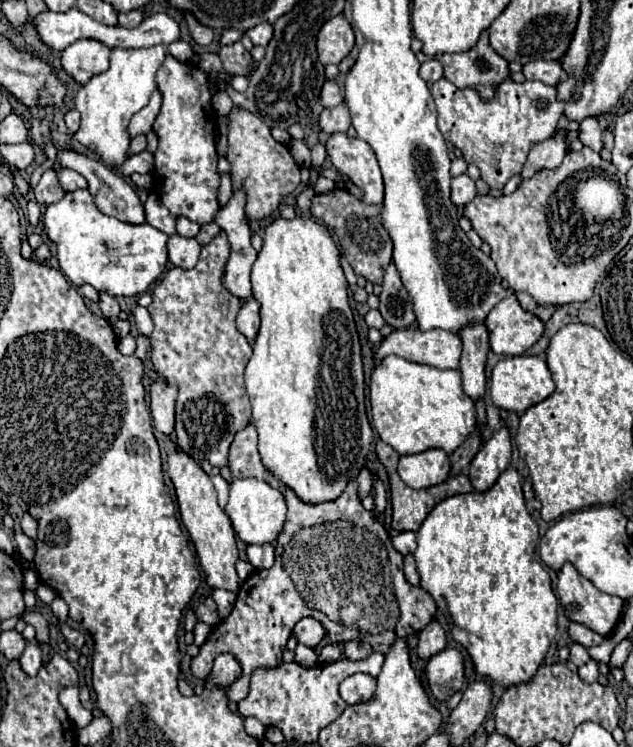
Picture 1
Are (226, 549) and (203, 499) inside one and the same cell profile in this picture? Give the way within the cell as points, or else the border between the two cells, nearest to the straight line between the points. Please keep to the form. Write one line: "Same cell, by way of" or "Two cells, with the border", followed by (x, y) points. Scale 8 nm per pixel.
Same cell, by way of (226, 533)

